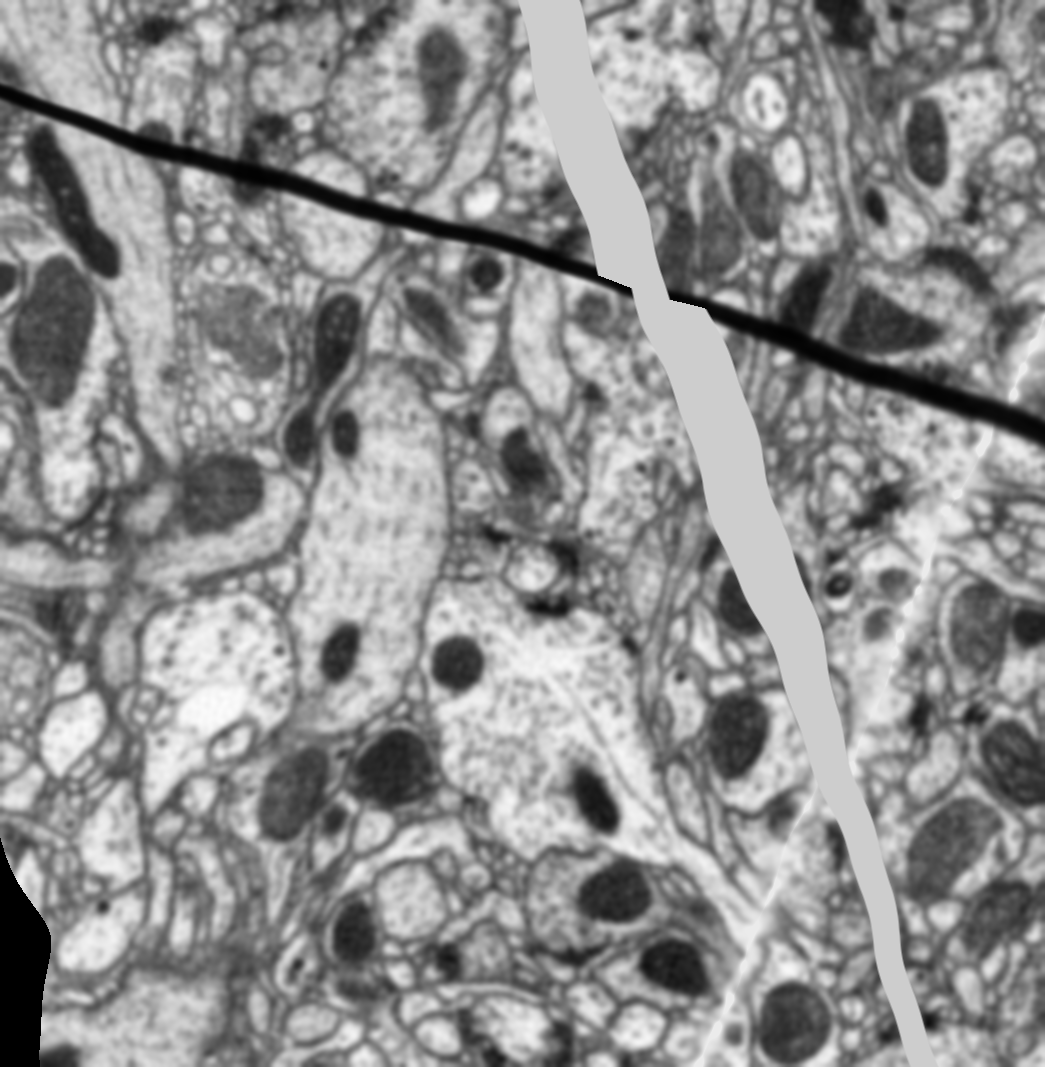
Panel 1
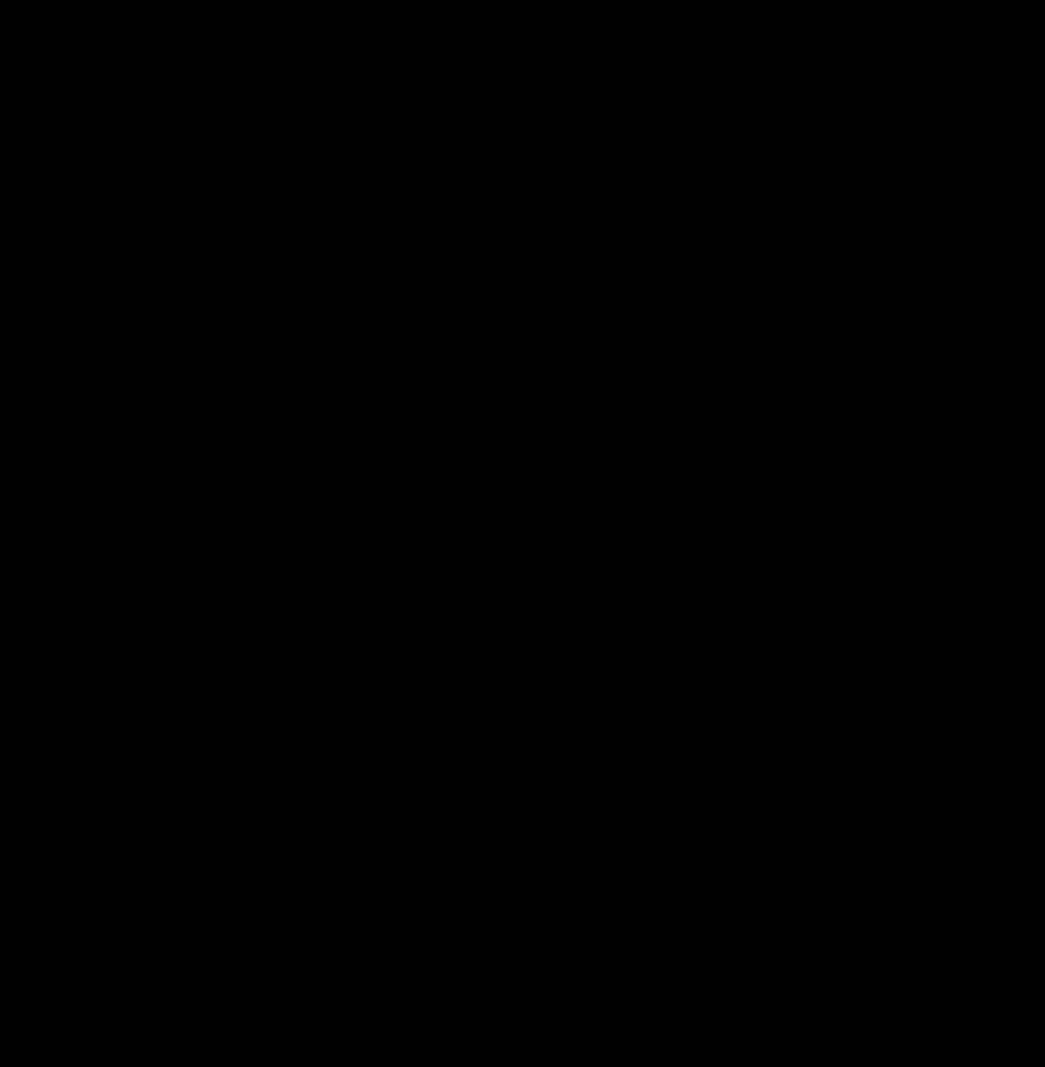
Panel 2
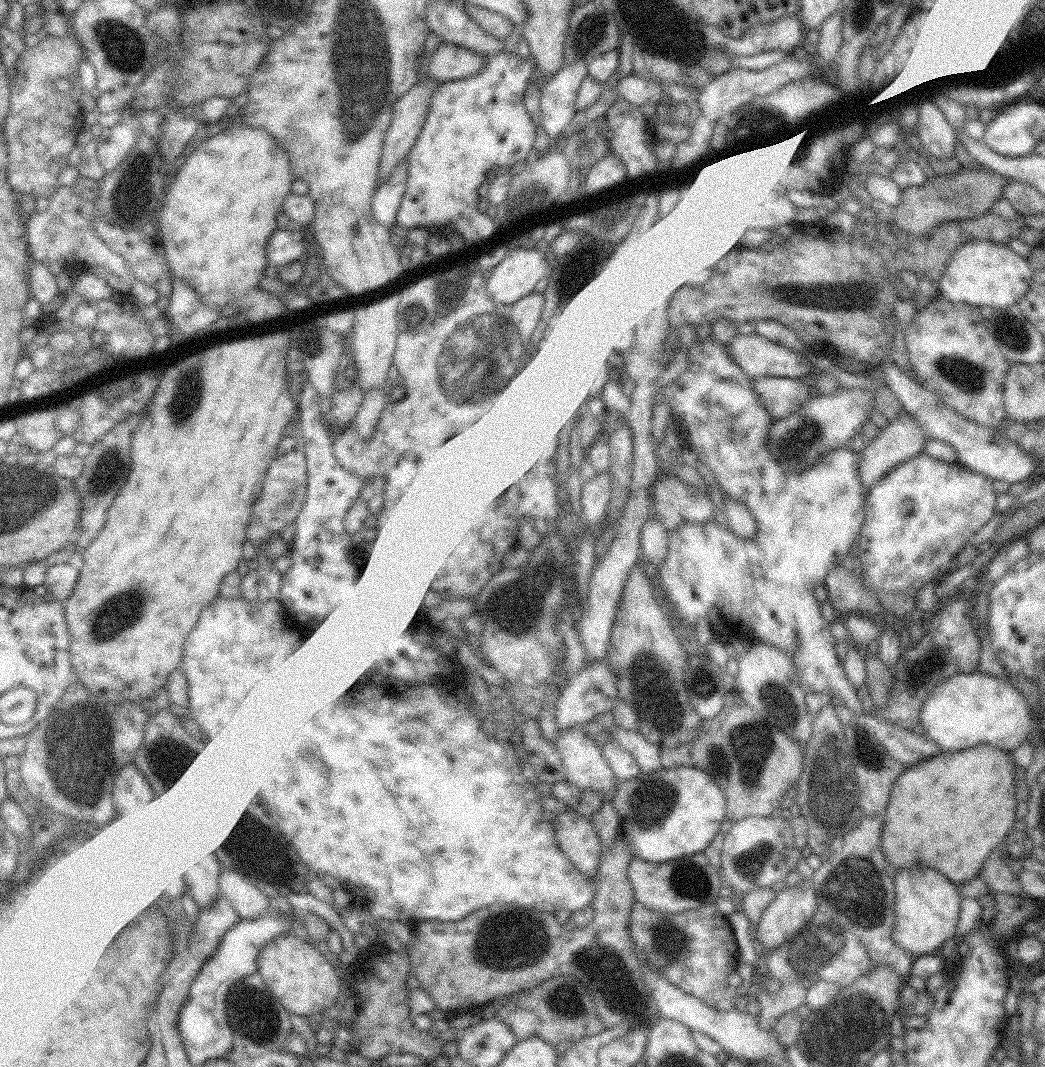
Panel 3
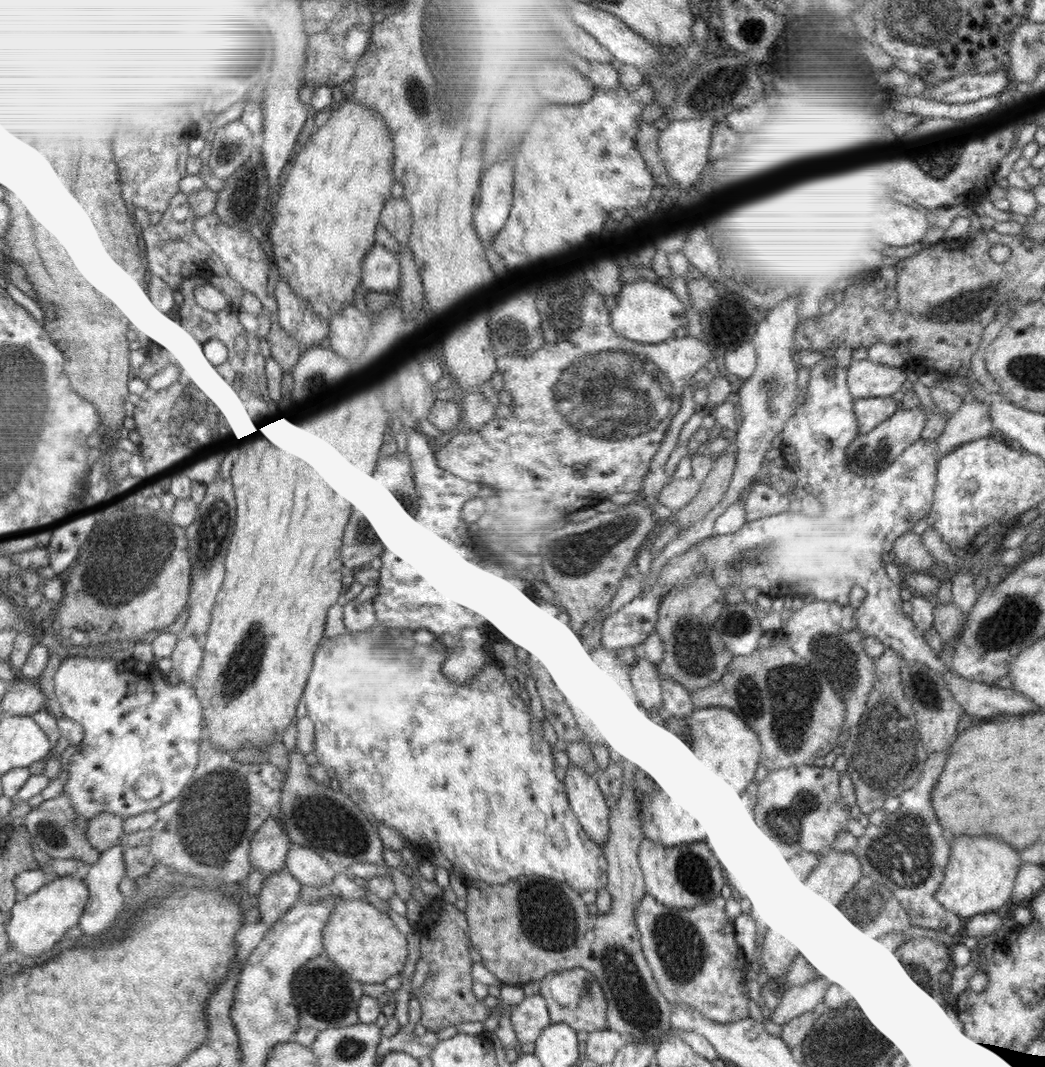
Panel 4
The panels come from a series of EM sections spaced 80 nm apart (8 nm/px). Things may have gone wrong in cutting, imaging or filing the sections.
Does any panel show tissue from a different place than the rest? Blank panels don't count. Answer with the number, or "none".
none

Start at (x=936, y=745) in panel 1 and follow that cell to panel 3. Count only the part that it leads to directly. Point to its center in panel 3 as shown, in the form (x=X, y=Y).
(x=791, y=909)

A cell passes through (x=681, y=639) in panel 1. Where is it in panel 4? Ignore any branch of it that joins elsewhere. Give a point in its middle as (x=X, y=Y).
(x=858, y=520)

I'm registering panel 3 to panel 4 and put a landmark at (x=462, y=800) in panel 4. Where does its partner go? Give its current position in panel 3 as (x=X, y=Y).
(x=413, y=848)

